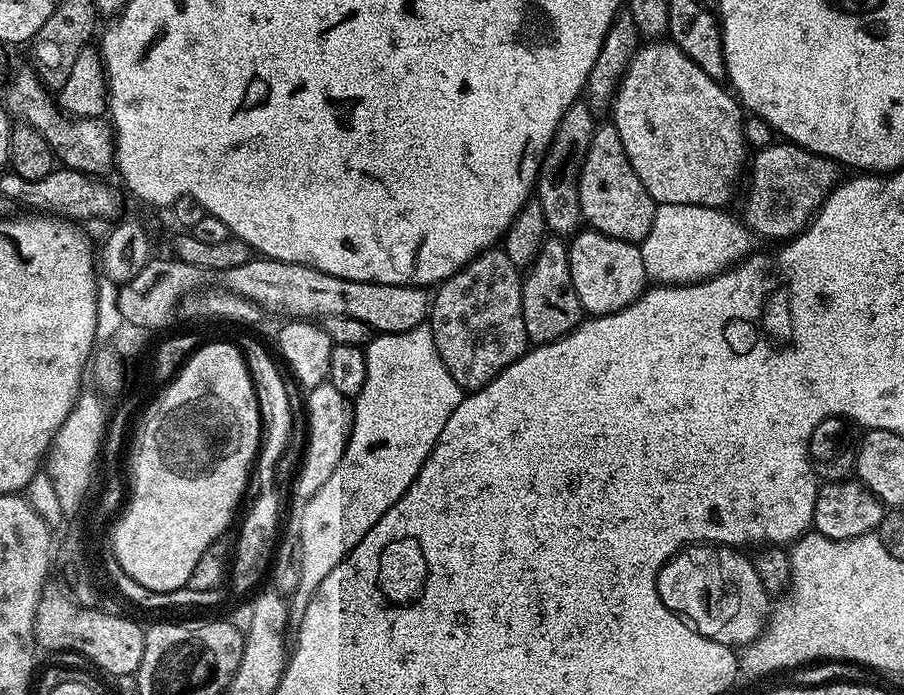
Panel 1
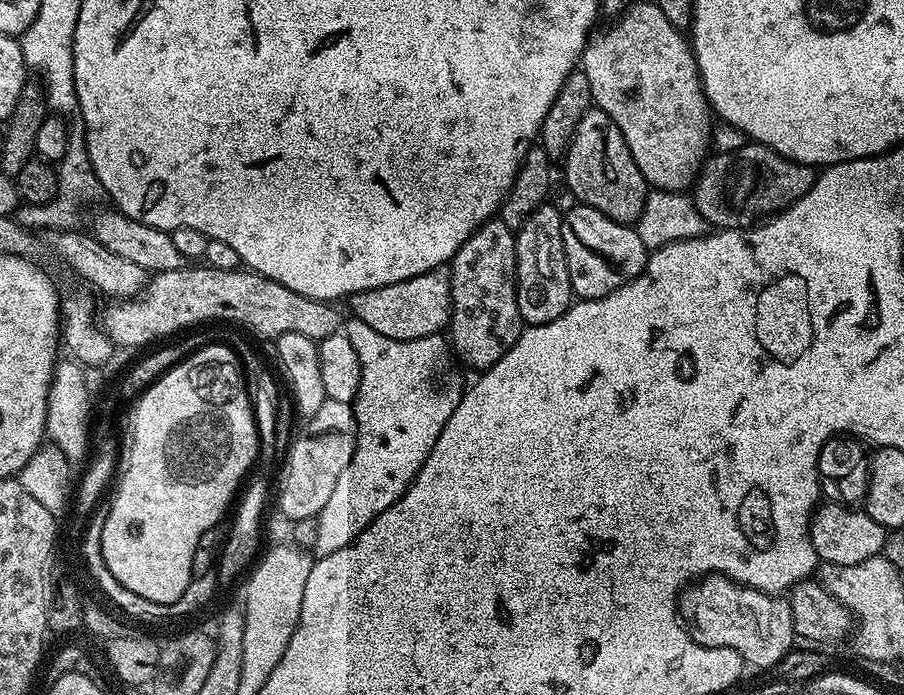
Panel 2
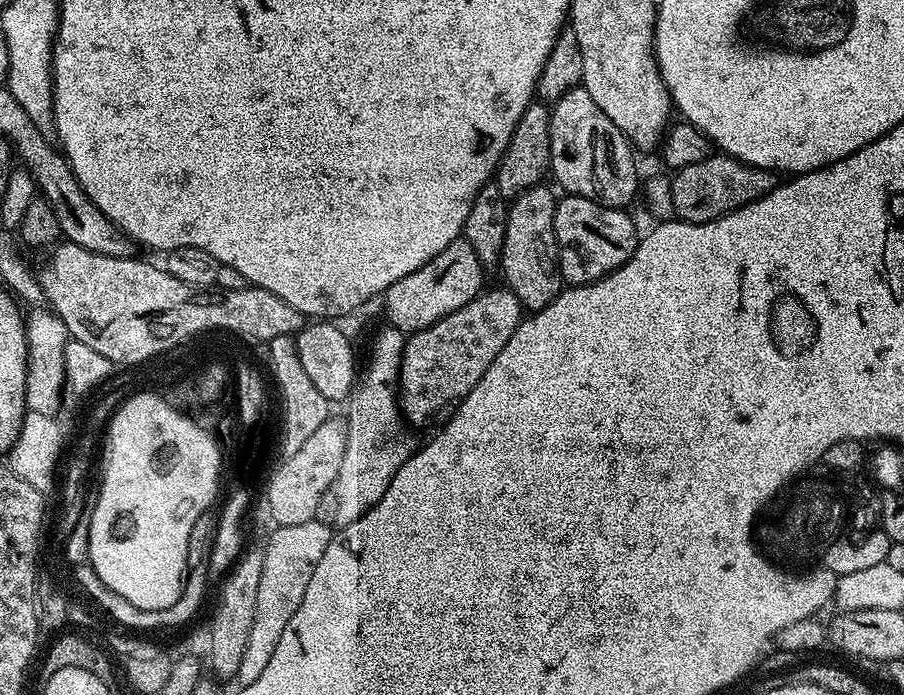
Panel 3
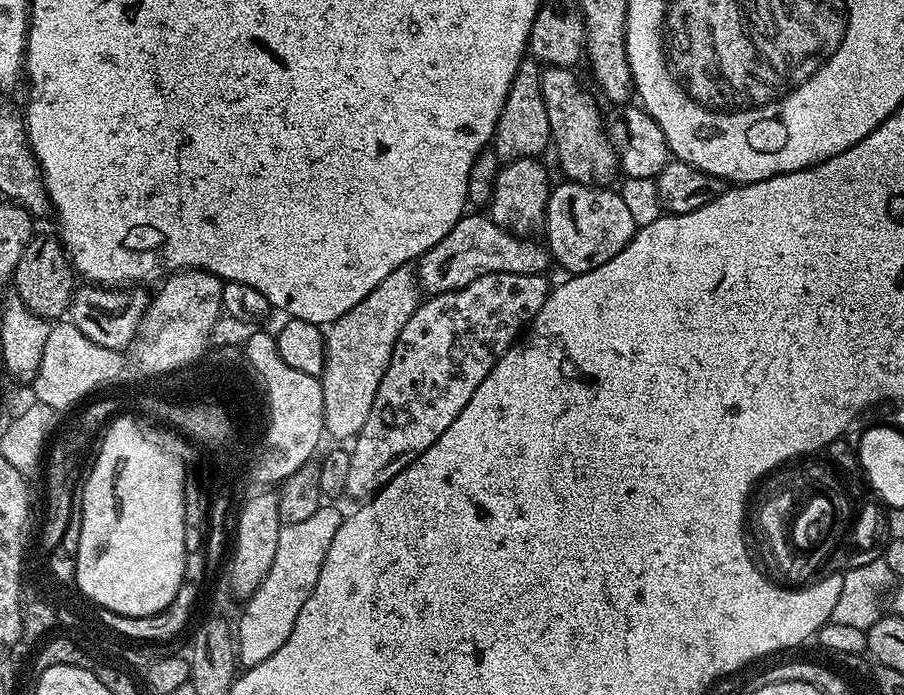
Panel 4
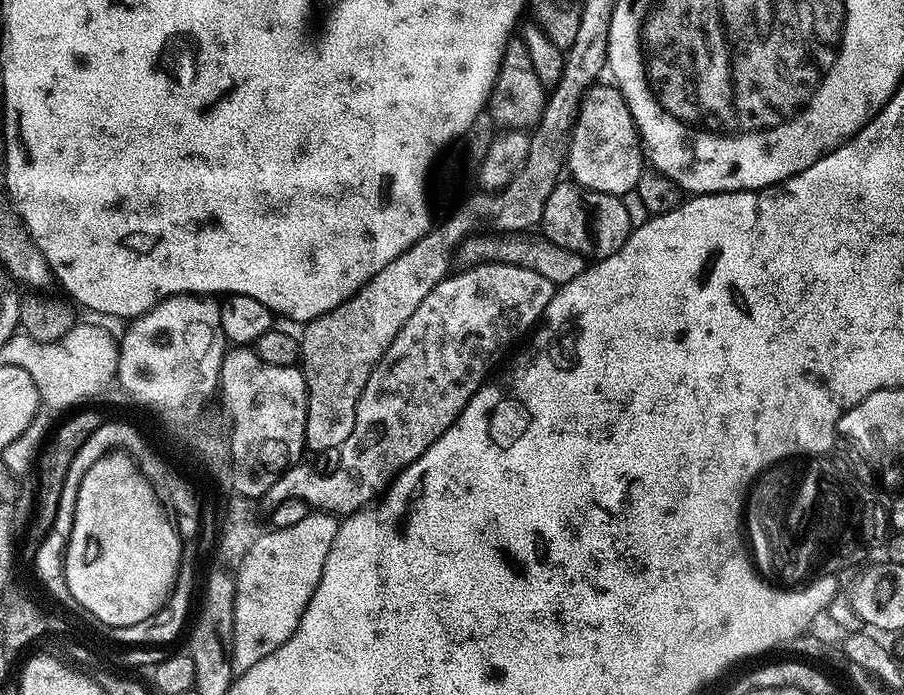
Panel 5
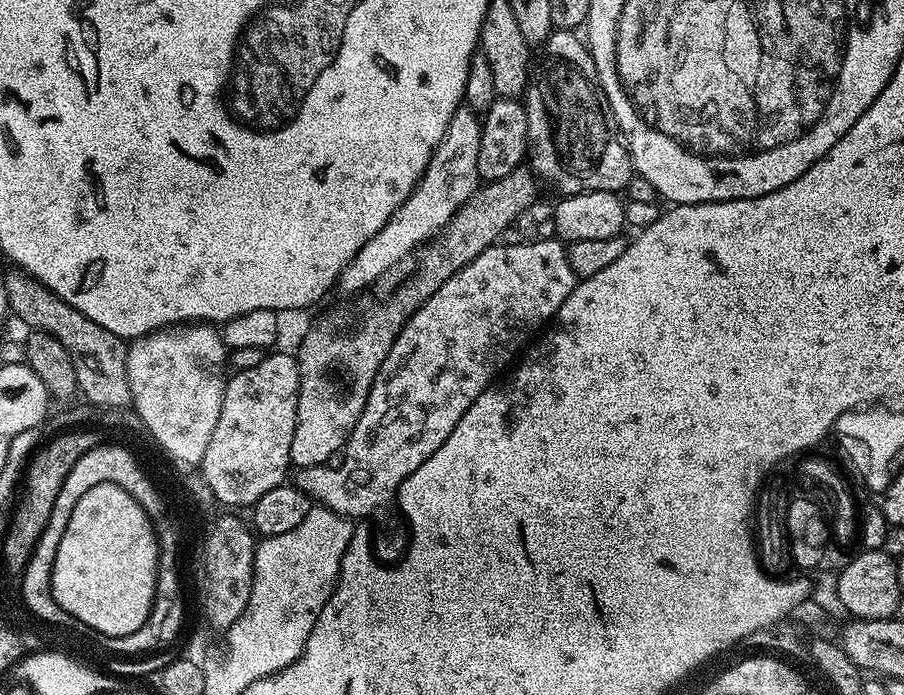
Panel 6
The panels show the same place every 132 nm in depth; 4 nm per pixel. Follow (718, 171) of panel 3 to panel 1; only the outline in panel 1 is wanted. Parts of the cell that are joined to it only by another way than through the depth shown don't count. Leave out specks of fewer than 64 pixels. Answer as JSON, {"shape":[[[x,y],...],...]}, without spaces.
{"shape":[[[773,142],[753,156],[756,157],[753,160],[751,157],[746,172],[748,193],[744,196],[743,223],[757,237],[769,236],[775,242],[787,241],[812,223],[813,216],[820,211],[821,204],[838,183],[838,165],[830,158],[787,142]]]}

